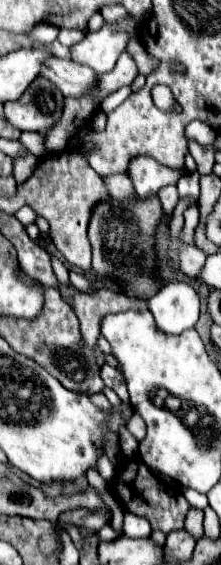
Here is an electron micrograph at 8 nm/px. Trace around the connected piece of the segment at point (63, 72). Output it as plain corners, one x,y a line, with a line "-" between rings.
49,58
41,70
41,76
51,80
63,96
89,96
93,92
93,84
97,84
97,74
81,64
73,64
73,60

